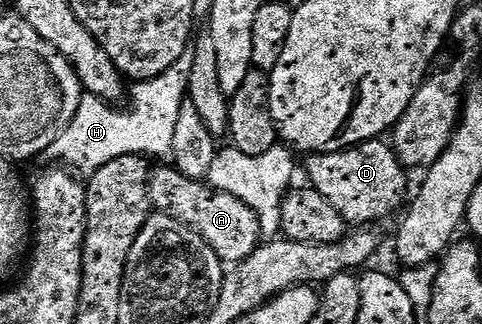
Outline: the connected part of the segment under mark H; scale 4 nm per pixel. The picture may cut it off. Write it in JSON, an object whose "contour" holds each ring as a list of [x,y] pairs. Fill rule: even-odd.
{"contour":[[[181,59],[177,65],[170,67],[162,75],[147,81],[147,88],[152,89],[152,93],[134,94],[132,106],[121,113],[116,110],[119,108],[113,107],[109,102],[85,95],[70,124],[49,147],[47,160],[52,160],[52,163],[63,163],[73,170],[95,171],[119,157],[153,159],[152,157],[160,157],[163,153],[164,156],[171,154],[174,123],[178,123],[180,109],[186,104],[188,74],[192,64],[191,60]]]}

